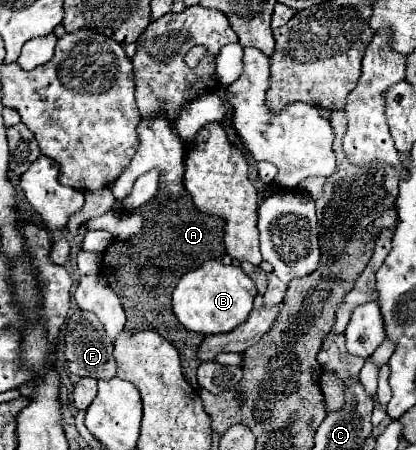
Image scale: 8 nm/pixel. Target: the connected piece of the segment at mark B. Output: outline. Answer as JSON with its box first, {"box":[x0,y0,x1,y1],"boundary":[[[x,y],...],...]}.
{"box":[173,261,257,335],"boundary":[[[205,261],[201,267],[189,271],[187,275],[183,275],[183,279],[179,279],[173,291],[173,311],[179,323],[189,331],[203,335],[229,333],[249,317],[255,295],[257,295],[257,287],[253,279],[245,275],[239,265]]]}

